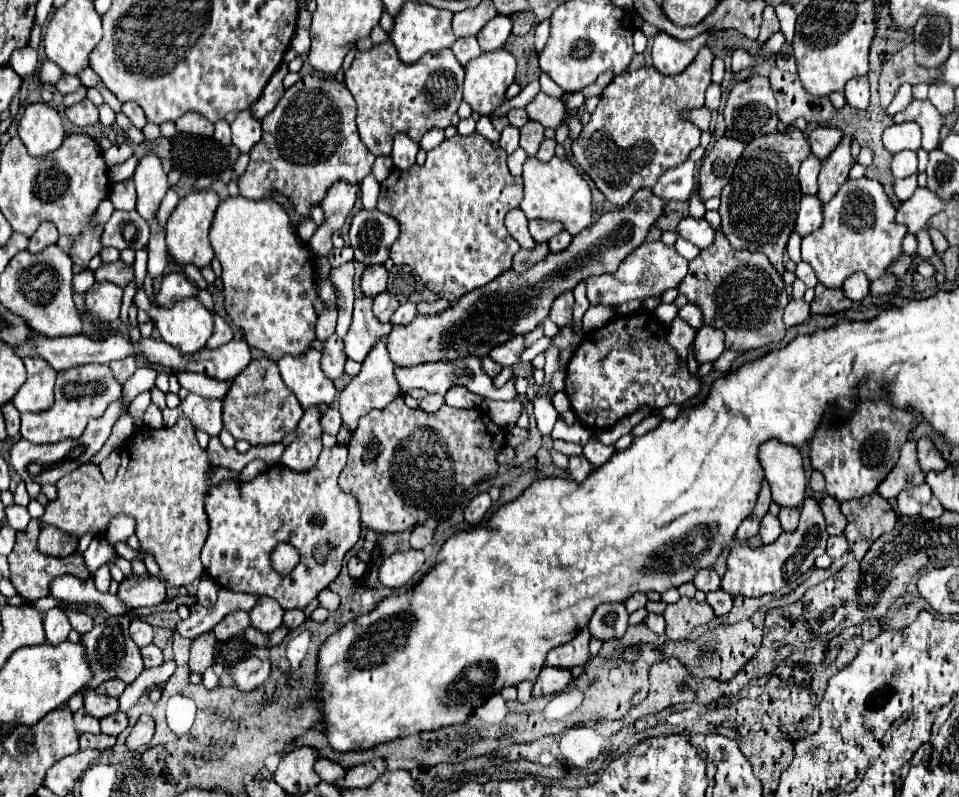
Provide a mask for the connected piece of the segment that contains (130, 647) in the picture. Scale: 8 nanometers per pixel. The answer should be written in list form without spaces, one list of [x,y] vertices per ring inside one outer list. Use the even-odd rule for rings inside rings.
[[[132,614],[110,616],[110,618],[106,618],[104,624],[94,626],[90,632],[80,636],[80,644],[84,644],[84,648],[88,652],[88,664],[92,664],[92,672],[94,672],[92,680],[88,682],[88,688],[96,688],[110,678],[120,678],[126,684],[132,684],[138,678],[138,674],[144,670],[140,650],[128,634],[130,618],[132,618]]]

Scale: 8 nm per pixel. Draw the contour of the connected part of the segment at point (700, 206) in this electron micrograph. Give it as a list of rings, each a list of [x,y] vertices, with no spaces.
[[[694,192],[694,194],[692,194],[692,200],[690,200],[690,216],[692,216],[692,218],[702,218],[704,212],[706,212],[704,202],[700,200],[700,194]]]

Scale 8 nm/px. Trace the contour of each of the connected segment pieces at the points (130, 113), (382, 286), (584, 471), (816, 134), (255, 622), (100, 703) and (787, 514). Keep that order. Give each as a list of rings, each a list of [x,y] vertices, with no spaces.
[[[126,102],[126,104],[122,104],[122,112],[124,112],[138,128],[144,128],[144,126],[146,126],[146,116],[144,116],[144,112],[142,112],[142,108],[140,108],[138,104]]]
[[[368,266],[362,274],[362,292],[368,298],[378,296],[380,292],[386,290],[386,280],[388,280],[388,272],[384,266]]]
[[[572,456],[570,458],[570,466],[568,466],[568,472],[574,480],[582,482],[590,472],[592,472],[592,466],[590,462],[586,460],[586,456]]]
[[[818,126],[816,130],[812,130],[810,134],[810,148],[812,154],[816,154],[820,160],[824,160],[840,142],[842,132],[834,126]]]
[[[260,596],[256,606],[250,610],[252,626],[266,634],[274,632],[282,624],[282,616],[284,616],[284,610],[276,604],[276,600],[268,596]]]
[[[88,690],[84,698],[84,708],[94,716],[94,718],[104,718],[110,712],[118,710],[118,698],[112,698],[108,694],[98,694],[96,690]]]
[[[782,508],[780,514],[778,514],[780,524],[782,524],[782,530],[784,530],[784,532],[796,530],[796,526],[798,526],[798,516],[800,516],[800,508]]]

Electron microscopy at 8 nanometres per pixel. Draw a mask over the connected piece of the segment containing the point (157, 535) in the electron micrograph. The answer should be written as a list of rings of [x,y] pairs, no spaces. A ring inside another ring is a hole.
[[[180,416],[172,428],[160,428],[160,430],[142,428],[136,438],[128,440],[122,446],[120,456],[122,456],[122,464],[118,468],[118,476],[112,482],[106,482],[102,478],[100,468],[94,464],[82,464],[80,468],[76,468],[76,472],[64,476],[56,484],[58,498],[54,502],[48,502],[46,514],[40,518],[42,524],[56,526],[66,534],[74,534],[82,538],[88,530],[94,530],[94,536],[104,534],[108,530],[110,518],[118,512],[130,514],[136,518],[136,536],[140,538],[140,548],[156,558],[164,580],[172,586],[186,586],[194,582],[196,578],[200,578],[204,570],[200,562],[200,550],[208,536],[208,518],[204,510],[204,500],[208,492],[214,488],[214,484],[220,484],[222,480],[240,480],[240,474],[224,466],[210,464],[206,450],[202,450],[196,440],[196,428],[186,416]]]

